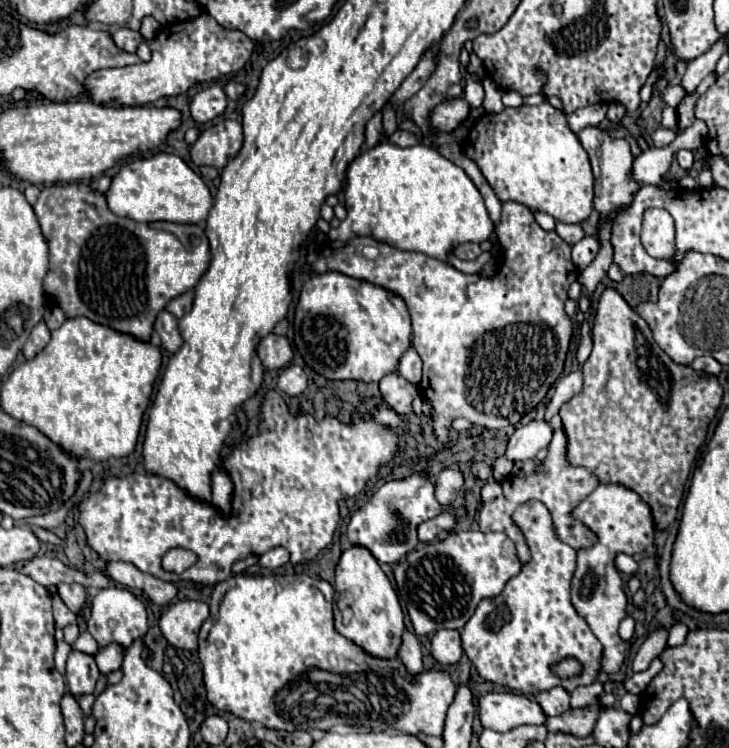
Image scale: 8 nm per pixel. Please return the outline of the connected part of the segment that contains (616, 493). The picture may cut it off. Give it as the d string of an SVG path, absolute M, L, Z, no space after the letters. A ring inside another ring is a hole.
M599 485L575 507L573 515L591 531L595 531L599 541L593 547L577 553L577 569L571 581L571 603L575 611L587 621L593 635L601 641L601 671L611 675L621 669L625 659L625 641L617 635L617 627L619 621L627 615L627 595L623 591L623 579L615 569L613 559L617 553L637 555L651 547L655 539L655 523L647 503L643 503L635 491L621 485Z

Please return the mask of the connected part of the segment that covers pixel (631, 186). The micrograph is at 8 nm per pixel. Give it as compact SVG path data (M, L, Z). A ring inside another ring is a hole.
M585 127L585 129L581 129L581 131L577 133L577 137L579 137L583 149L589 153L591 167L593 167L593 177L595 177L594 208L597 209L597 213L599 213L599 223L597 223L597 231L599 231L599 233L597 233L597 237L599 237L599 241L601 241L599 255L595 257L596 259L592 261L589 267L585 267L585 269L579 273L579 283L586 288L590 300L590 307L585 312L584 321L581 326L581 337L576 354L581 370L593 346L590 336L591 326L588 323L592 312L592 296L595 292L595 287L600 283L613 262L613 247L610 240L613 219L609 219L609 215L627 209L627 207L633 203L633 197L635 197L635 193L641 189L641 185L639 185L637 181L633 181L633 177L631 177L633 153L631 153L631 147L629 147L627 139L611 137L611 135L609 135L605 129L601 129L601 127ZM607 255L609 255L609 259L607 259Z

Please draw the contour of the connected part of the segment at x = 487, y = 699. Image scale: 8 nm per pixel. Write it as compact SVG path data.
M487 693L479 697L479 719L493 731L511 731L519 725L543 725L547 715L537 701L517 693Z

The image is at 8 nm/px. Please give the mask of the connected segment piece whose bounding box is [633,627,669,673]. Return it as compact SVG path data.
M663 627L649 633L649 637L641 643L641 647L639 647L639 651L637 651L635 659L633 659L633 671L635 673L645 671L649 667L649 663L665 649L667 635L669 635L669 631L663 629Z

